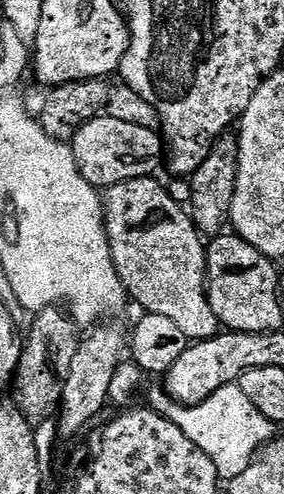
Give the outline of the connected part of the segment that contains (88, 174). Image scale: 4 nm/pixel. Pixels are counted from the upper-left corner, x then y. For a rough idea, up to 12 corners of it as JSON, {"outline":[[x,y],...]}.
{"outline":[[106,115],[69,144],[103,191],[152,176],[165,153],[156,130]]}

